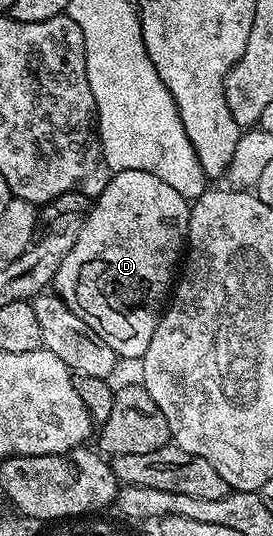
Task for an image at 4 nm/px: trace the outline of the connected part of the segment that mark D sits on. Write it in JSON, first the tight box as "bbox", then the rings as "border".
{"bbox":[54,171,190,358],"border":[[[150,171],[112,173],[108,179],[108,186],[100,192],[99,197],[95,198],[92,208],[83,218],[78,239],[74,243],[74,247],[70,247],[70,255],[66,255],[66,259],[62,259],[62,265],[58,267],[54,280],[56,296],[63,299],[66,307],[70,307],[70,311],[74,311],[74,315],[78,315],[78,319],[82,319],[82,323],[86,323],[86,327],[90,327],[90,331],[94,331],[94,335],[98,335],[98,339],[102,339],[102,343],[106,343],[106,347],[114,350],[117,358],[143,358],[146,347],[150,347],[150,339],[154,339],[154,331],[158,327],[160,315],[164,312],[166,302],[174,288],[174,278],[177,276],[178,266],[181,264],[182,254],[186,249],[189,208],[190,203],[185,197],[178,195],[178,191],[174,191],[174,187],[170,187],[170,183],[162,183],[162,179],[158,179],[158,175],[150,175]]]}

